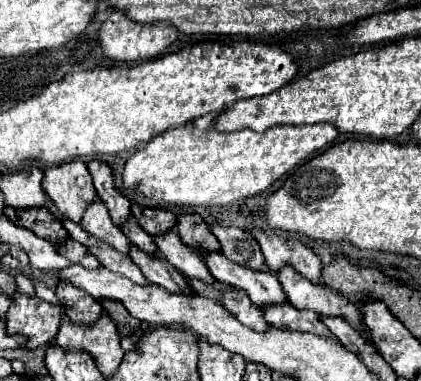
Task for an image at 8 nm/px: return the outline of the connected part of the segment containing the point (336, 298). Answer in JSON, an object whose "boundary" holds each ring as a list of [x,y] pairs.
{"boundary":[[[285,266],[279,274],[277,274],[279,282],[283,284],[283,290],[289,298],[289,302],[303,310],[313,310],[319,316],[341,316],[345,318],[345,322],[349,322],[359,334],[363,334],[369,340],[369,332],[365,328],[363,322],[363,314],[361,310],[349,302],[347,298],[339,296],[335,290],[323,286],[323,284],[311,284],[307,278],[303,278],[301,274],[295,274],[293,268]]]}

